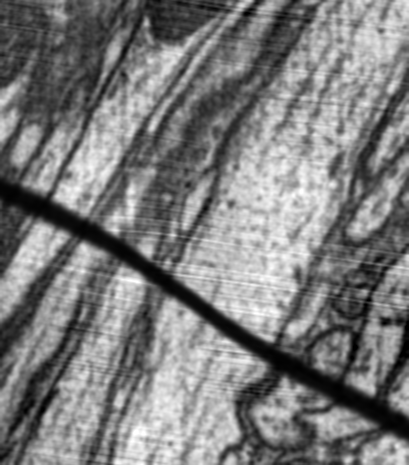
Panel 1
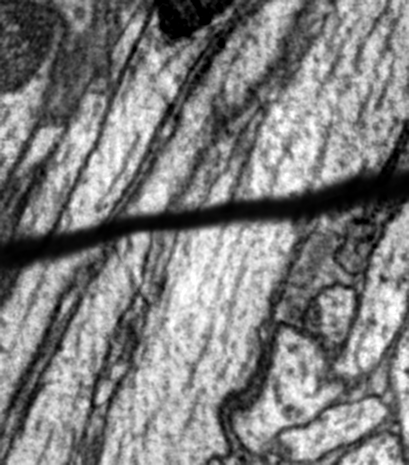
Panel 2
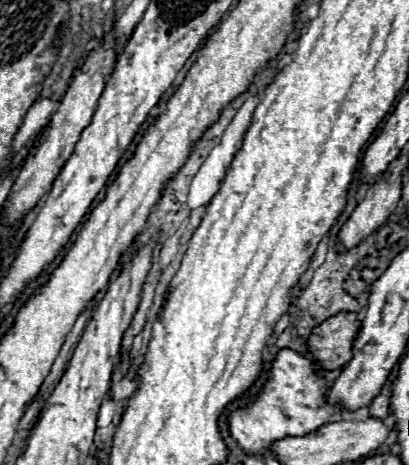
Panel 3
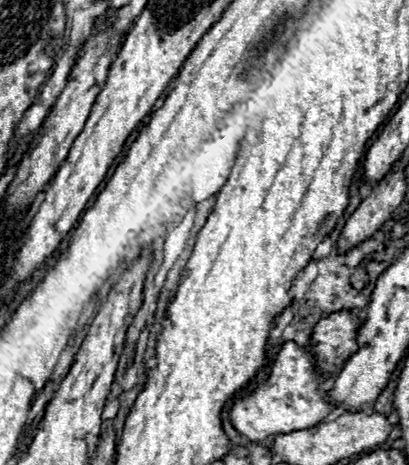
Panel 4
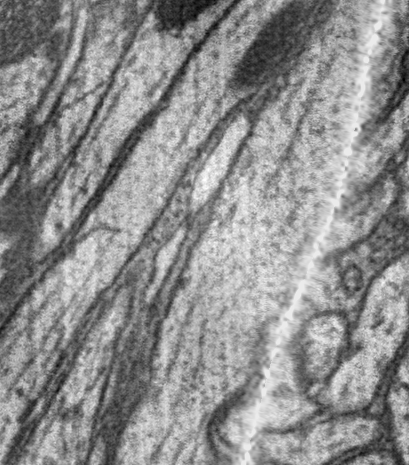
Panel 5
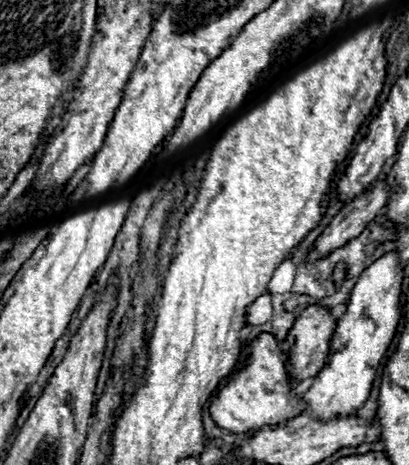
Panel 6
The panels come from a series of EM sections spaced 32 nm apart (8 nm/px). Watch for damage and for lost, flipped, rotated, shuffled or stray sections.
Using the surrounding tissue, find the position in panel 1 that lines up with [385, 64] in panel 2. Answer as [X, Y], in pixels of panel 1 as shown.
[375, 46]

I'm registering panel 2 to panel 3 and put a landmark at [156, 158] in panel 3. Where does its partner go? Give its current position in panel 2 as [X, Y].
[162, 185]

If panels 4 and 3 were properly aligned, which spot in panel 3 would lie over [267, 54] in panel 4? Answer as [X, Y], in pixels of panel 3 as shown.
[272, 46]

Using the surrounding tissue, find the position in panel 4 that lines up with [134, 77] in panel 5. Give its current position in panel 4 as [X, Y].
[129, 76]

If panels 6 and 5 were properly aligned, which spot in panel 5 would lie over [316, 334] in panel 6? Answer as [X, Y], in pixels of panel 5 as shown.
[325, 341]

